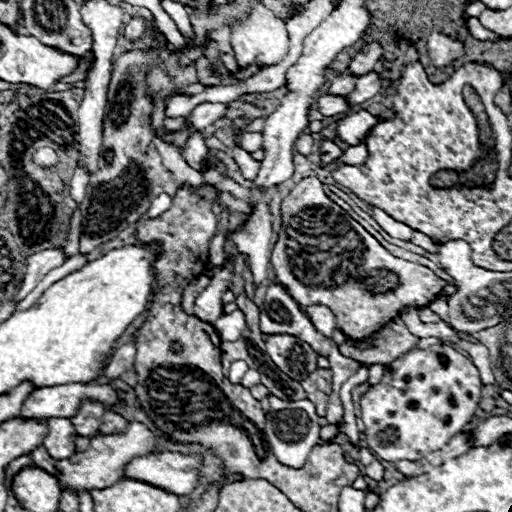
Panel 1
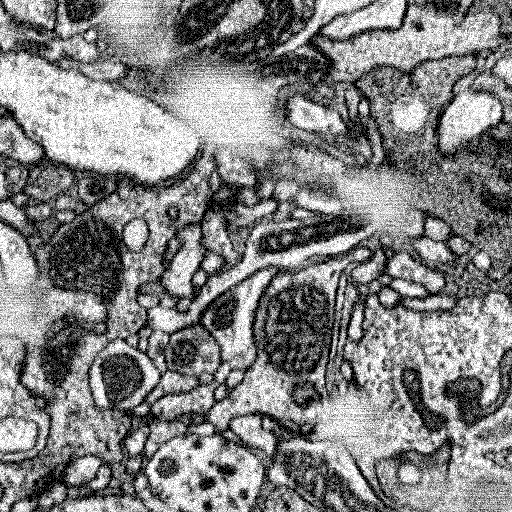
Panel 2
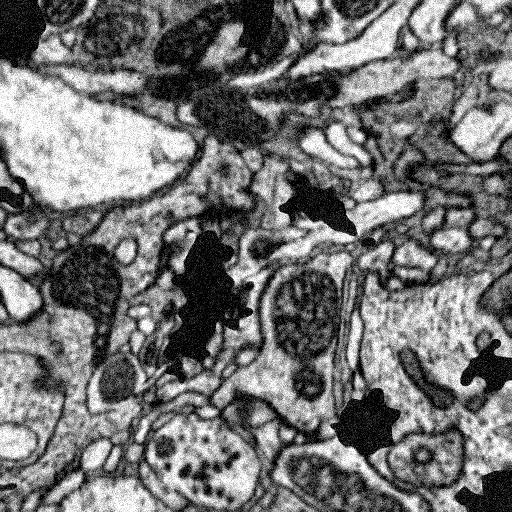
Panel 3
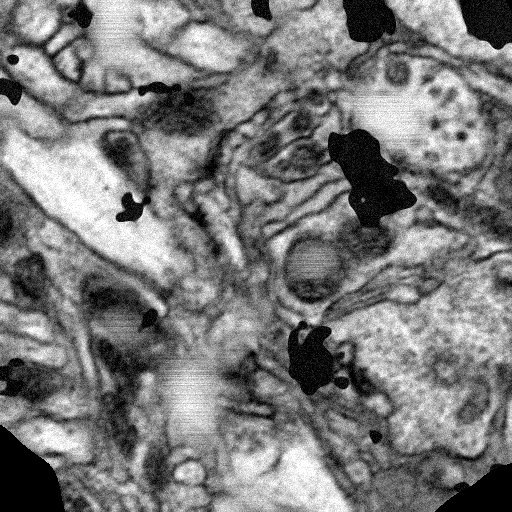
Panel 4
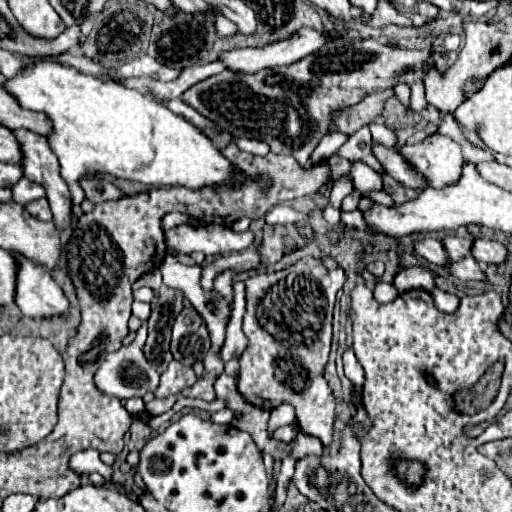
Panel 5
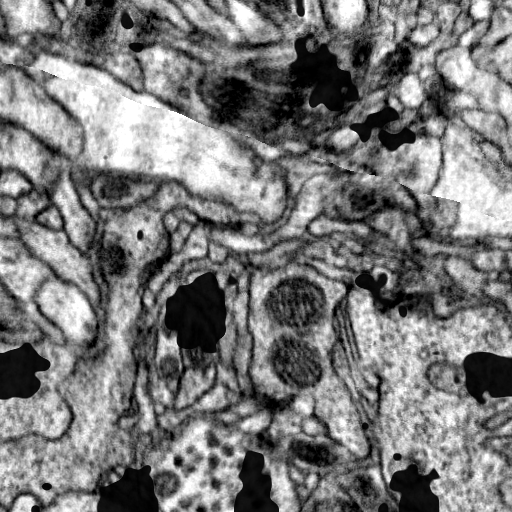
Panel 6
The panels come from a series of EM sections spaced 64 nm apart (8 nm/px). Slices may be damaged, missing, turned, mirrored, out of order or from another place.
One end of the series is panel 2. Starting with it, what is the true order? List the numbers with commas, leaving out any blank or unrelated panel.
2, 3, 1, 5, 4, 6

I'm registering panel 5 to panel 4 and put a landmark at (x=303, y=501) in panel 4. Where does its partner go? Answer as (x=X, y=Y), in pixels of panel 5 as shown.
(x=497, y=190)

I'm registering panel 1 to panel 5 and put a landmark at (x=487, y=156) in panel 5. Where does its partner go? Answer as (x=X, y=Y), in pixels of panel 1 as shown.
(x=285, y=12)

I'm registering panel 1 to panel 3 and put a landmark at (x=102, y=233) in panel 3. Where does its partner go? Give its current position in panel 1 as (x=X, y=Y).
(x=145, y=353)

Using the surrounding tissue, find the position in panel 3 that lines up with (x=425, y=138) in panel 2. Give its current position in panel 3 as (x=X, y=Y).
(x=448, y=133)

